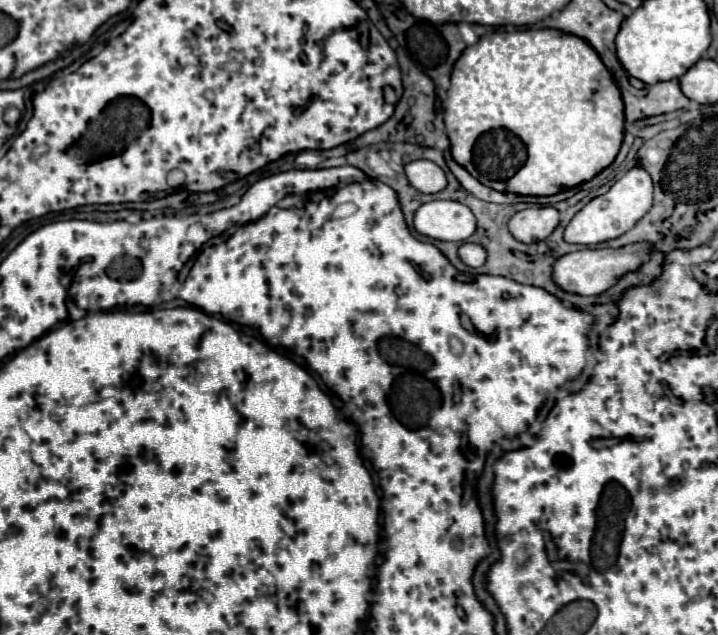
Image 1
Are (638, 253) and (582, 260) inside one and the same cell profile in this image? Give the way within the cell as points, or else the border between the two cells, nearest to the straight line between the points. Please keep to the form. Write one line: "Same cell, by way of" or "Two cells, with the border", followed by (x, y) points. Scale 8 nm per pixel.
Same cell, by way of (610, 262)

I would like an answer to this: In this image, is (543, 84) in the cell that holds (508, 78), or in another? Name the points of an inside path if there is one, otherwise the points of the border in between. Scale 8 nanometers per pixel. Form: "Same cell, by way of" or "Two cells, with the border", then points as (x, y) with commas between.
Same cell, by way of (527, 75)

